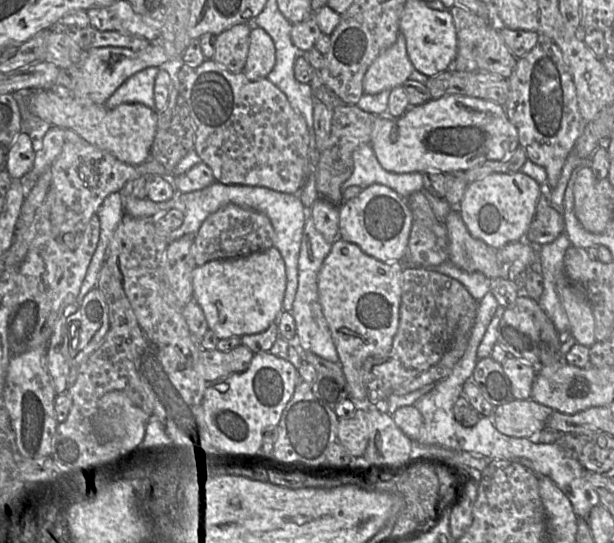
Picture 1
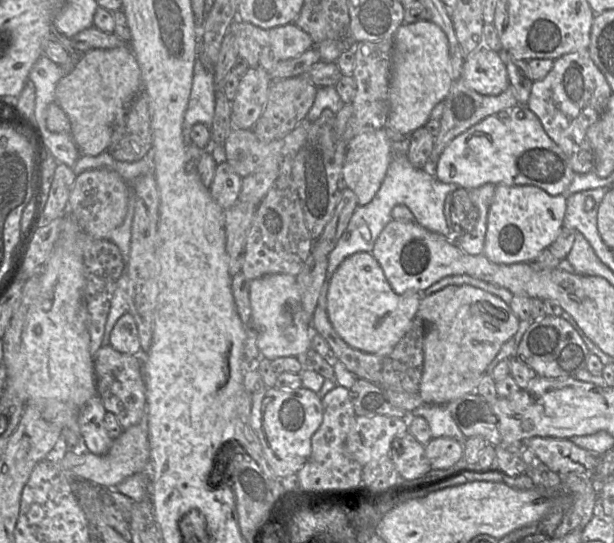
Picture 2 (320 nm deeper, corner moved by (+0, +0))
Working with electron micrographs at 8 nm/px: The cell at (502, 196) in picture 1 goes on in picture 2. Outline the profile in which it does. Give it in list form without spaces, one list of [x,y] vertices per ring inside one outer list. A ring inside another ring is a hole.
[[[496,185],[487,216],[483,254],[497,264],[531,262],[557,238],[565,210],[565,195],[553,196],[533,185]]]

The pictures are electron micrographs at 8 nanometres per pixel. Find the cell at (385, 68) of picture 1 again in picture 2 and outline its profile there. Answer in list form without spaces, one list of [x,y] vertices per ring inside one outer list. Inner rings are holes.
[[[431,20],[404,23],[394,35],[388,126],[408,136],[425,127],[433,108],[445,101],[453,83],[448,40],[442,29]]]

